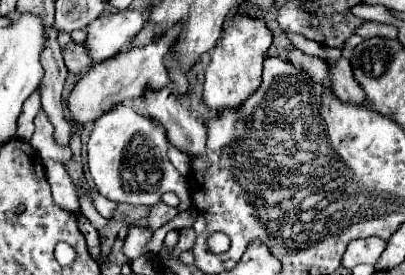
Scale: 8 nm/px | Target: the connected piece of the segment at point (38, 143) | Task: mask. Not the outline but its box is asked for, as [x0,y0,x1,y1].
[30,111,72,163]

